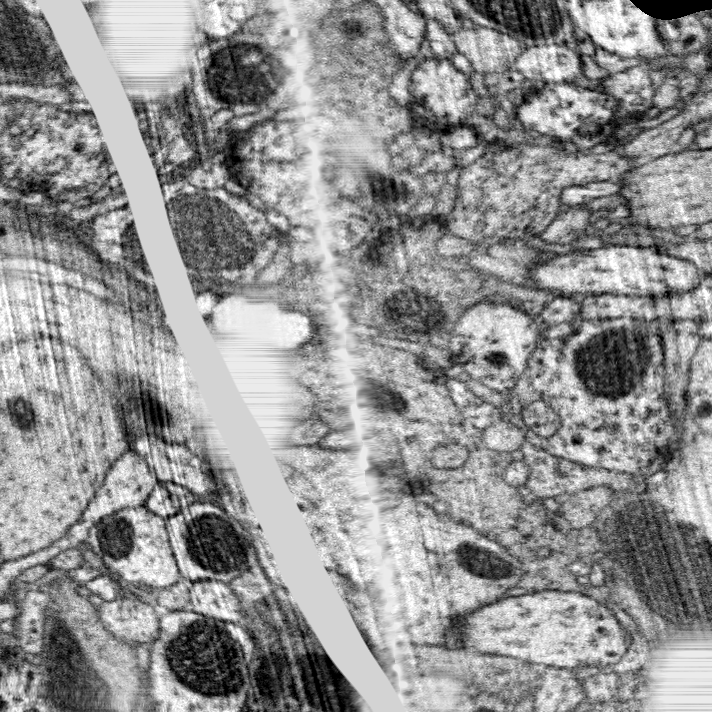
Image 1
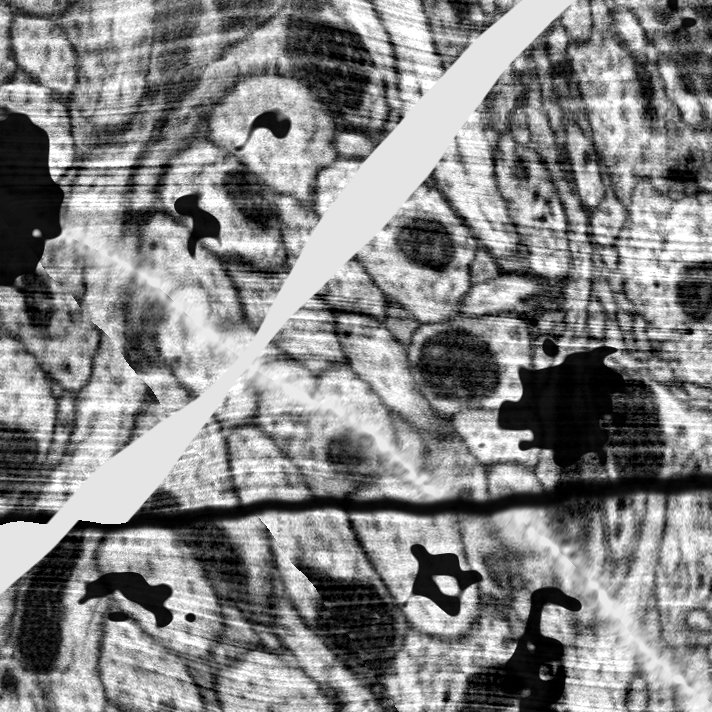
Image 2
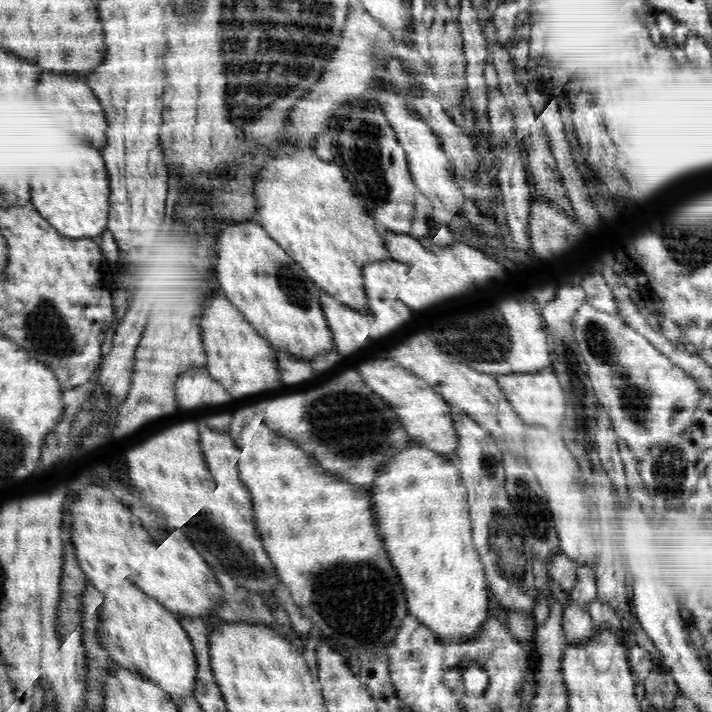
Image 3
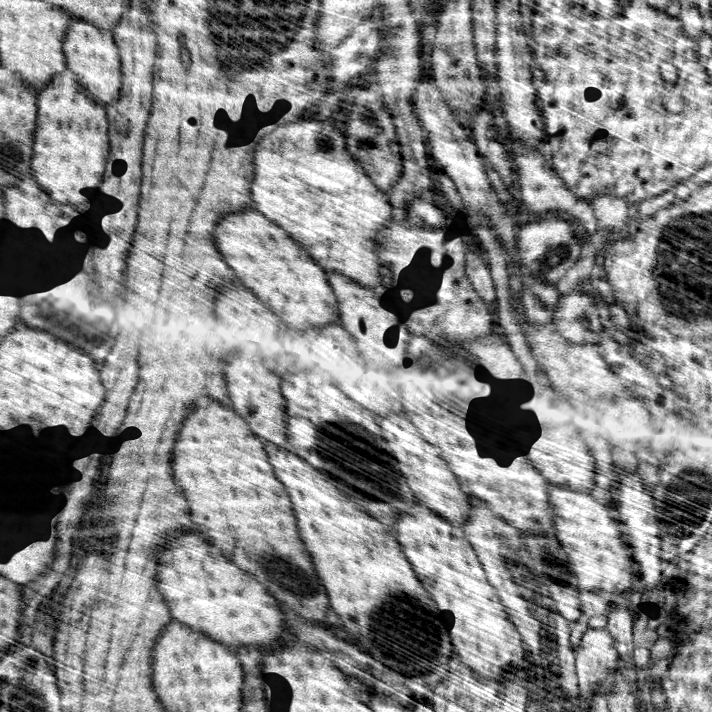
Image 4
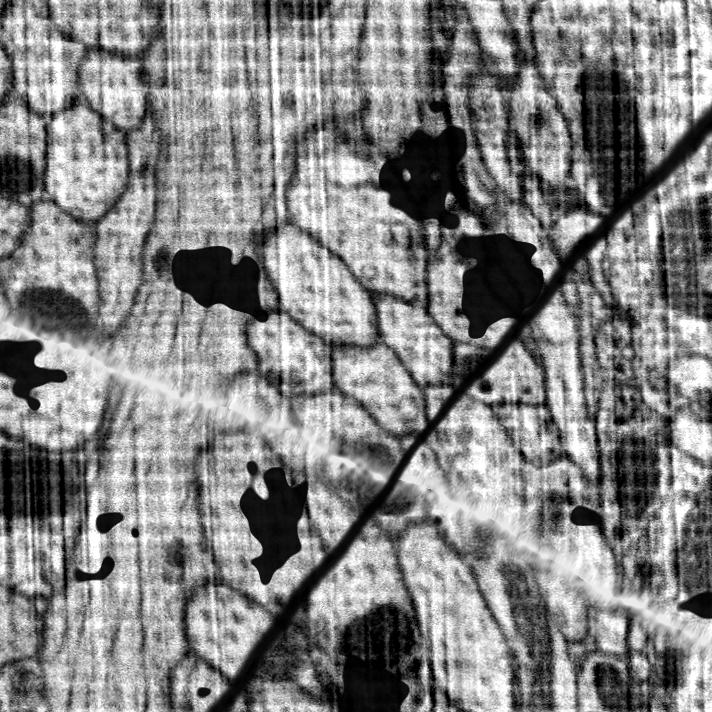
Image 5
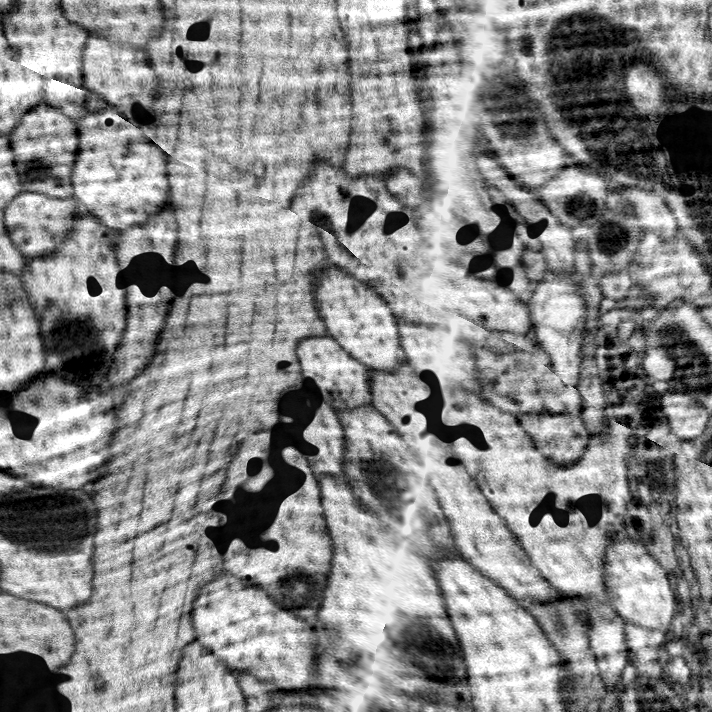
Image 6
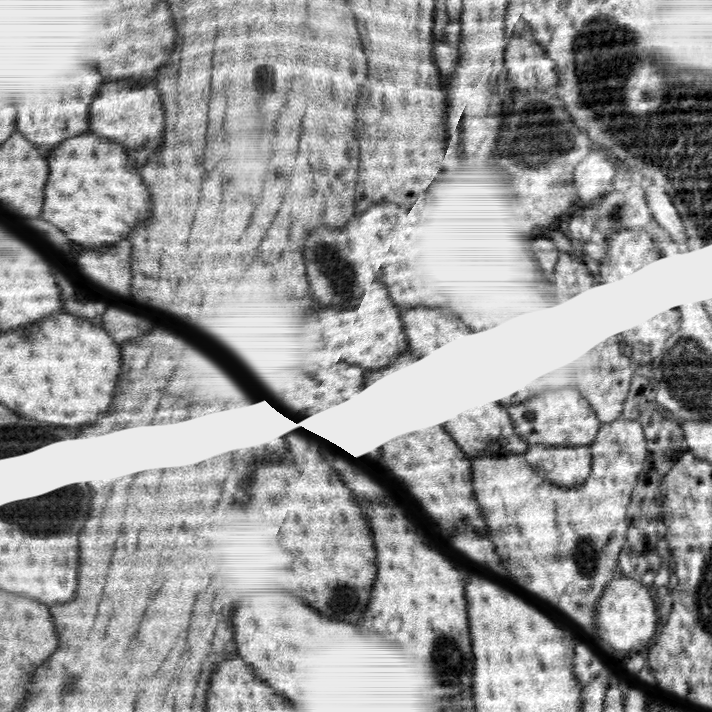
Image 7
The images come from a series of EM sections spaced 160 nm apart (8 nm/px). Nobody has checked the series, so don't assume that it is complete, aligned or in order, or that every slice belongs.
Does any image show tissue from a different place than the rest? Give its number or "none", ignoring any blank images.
1

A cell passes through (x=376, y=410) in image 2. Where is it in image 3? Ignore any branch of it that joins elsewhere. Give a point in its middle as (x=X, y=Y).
(x=427, y=414)

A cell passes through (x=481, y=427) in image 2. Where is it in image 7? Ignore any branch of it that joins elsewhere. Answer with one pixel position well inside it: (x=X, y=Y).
(x=570, y=467)

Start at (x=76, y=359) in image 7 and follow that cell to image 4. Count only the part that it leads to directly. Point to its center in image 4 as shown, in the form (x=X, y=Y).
(x=33, y=388)

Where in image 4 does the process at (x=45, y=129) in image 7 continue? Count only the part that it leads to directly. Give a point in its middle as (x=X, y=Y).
(x=32, y=34)

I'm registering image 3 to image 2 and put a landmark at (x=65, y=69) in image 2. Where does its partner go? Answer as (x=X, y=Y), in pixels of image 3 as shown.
(x=80, y=117)

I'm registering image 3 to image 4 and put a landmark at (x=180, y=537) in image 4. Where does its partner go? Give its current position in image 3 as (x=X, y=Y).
(x=124, y=523)

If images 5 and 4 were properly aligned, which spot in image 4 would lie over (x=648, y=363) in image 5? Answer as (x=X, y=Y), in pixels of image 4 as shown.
(x=676, y=388)

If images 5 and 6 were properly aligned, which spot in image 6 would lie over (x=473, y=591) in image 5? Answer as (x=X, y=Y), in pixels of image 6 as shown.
(x=500, y=602)

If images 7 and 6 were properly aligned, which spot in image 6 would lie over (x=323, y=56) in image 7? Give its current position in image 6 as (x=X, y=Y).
(x=318, y=59)

